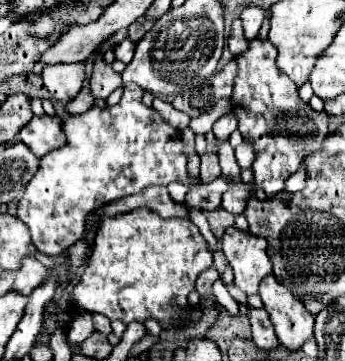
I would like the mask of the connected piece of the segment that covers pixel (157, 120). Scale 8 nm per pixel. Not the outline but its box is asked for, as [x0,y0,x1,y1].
[17,84,203,256]

